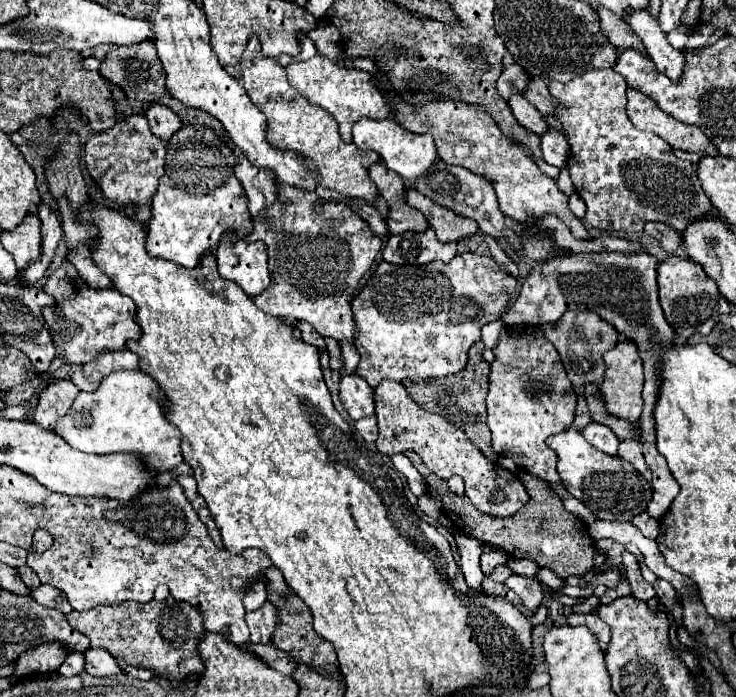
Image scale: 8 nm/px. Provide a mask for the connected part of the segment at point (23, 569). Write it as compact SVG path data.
M25 564L25 566L19 566L17 568L17 574L19 574L19 578L29 586L29 588L39 588L41 586L41 582L39 582L39 578L35 576L35 572Z

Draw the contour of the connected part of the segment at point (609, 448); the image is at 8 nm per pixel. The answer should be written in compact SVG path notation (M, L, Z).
M589 422L581 434L585 436L585 440L593 446L597 446L599 450L615 456L617 454L617 446L619 446L619 438L603 424L597 424L597 422Z

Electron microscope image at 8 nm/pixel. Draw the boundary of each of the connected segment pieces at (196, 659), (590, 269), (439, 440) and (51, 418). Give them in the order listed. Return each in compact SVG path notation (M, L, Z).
M167 596L165 600L151 600L147 604L139 602L123 602L115 608L93 608L87 612L71 612L65 616L67 622L81 634L85 634L95 648L105 648L117 658L123 658L125 662L137 666L137 668L149 668L155 670L159 678L163 680L183 680L187 674L201 674L205 670L205 664L197 652L197 644L201 642L205 628L203 628L203 614L197 606L175 600Z
M647 252L619 254L563 254L537 264L527 280L523 282L517 302L503 314L505 324L545 324L559 320L567 310L591 310L603 320L613 324L621 334L637 342L643 364L645 364L645 386L643 386L643 414L639 420L641 444L647 466L653 472L653 498L647 506L649 516L661 518L675 496L679 494L679 484L667 468L665 458L655 446L655 418L653 408L659 398L661 388L661 368L663 356L675 346L675 330L667 324L657 298L657 258Z
M383 380L383 384L375 388L375 416L379 420L379 438L375 446L381 454L393 456L399 450L413 450L421 456L423 464L439 478L449 480L455 474L461 476L465 482L465 494L479 512L505 518L513 516L529 502L529 494L519 478L503 480L503 466L485 458L481 450L473 446L467 434L451 424L447 418L425 412L417 402L413 402L413 398L399 382Z
M69 380L51 382L39 396L39 404L33 414L33 420L39 422L43 428L53 430L55 420L63 416L63 412L67 412L67 408L71 406L71 400L75 400L77 394L79 390Z

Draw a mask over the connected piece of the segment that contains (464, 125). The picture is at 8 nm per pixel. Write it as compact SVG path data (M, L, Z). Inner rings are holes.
M389 92L389 100L397 110L395 118L401 126L419 134L425 134L427 130L433 134L437 154L443 162L463 166L489 180L497 194L499 208L505 216L509 216L515 222L521 222L521 220L531 220L531 216L555 214L571 230L575 238L581 240L591 238L583 222L575 218L573 212L569 210L567 206L569 198L557 188L557 182L539 172L527 148L515 144L515 140L507 140L507 136L503 136L499 128L495 128L495 122L491 120L491 116L487 116L487 112L469 104L455 104L453 100L433 100L427 102L425 108L413 110L409 108L407 102L401 102L399 96L395 96L395 92Z

